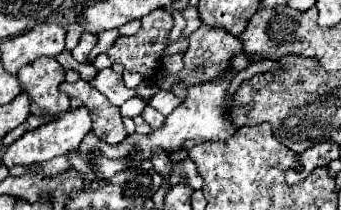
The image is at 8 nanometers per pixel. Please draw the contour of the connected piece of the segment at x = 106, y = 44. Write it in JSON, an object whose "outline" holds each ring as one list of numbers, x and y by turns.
{"outline":[[105,30,103,34,99,34,99,36,97,36,97,46,91,50,91,54,87,56,85,64,93,64,93,60,95,60,99,54,107,52,107,50,111,48,111,44,115,42,115,38,117,38,117,36,119,36,119,32,117,32,117,30]]}

